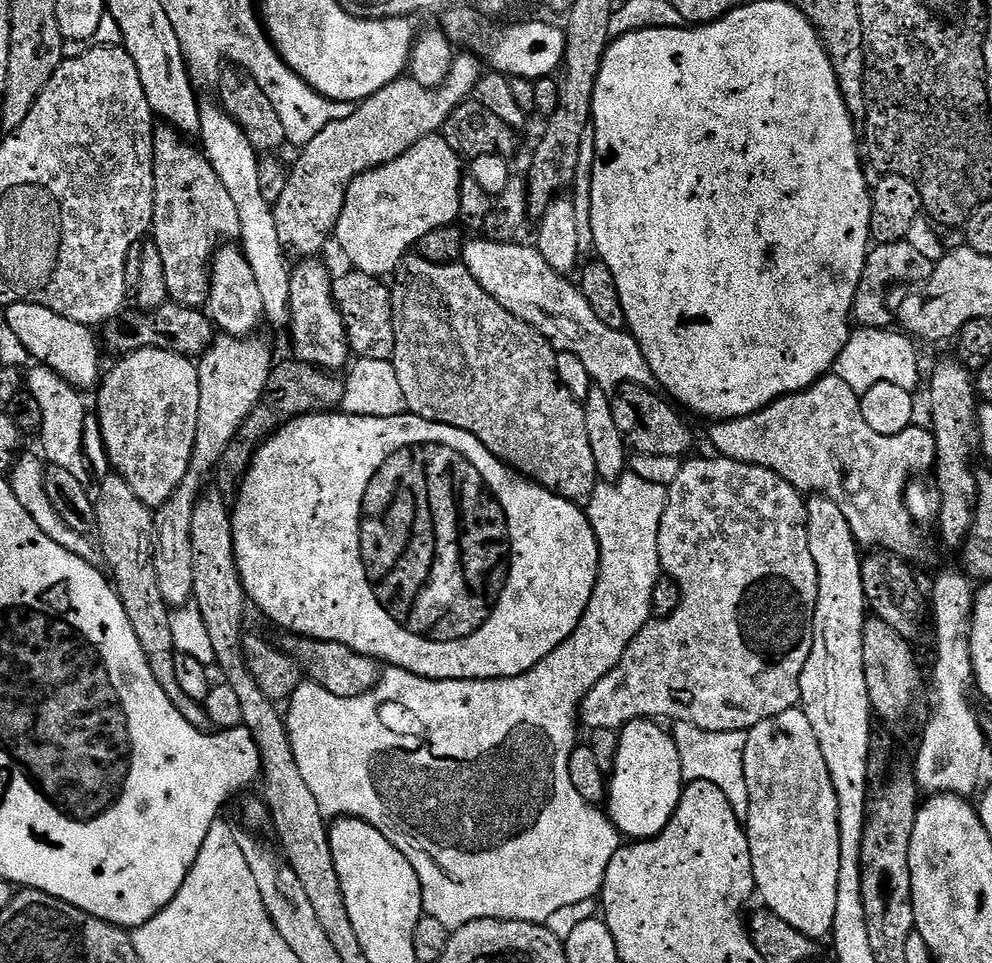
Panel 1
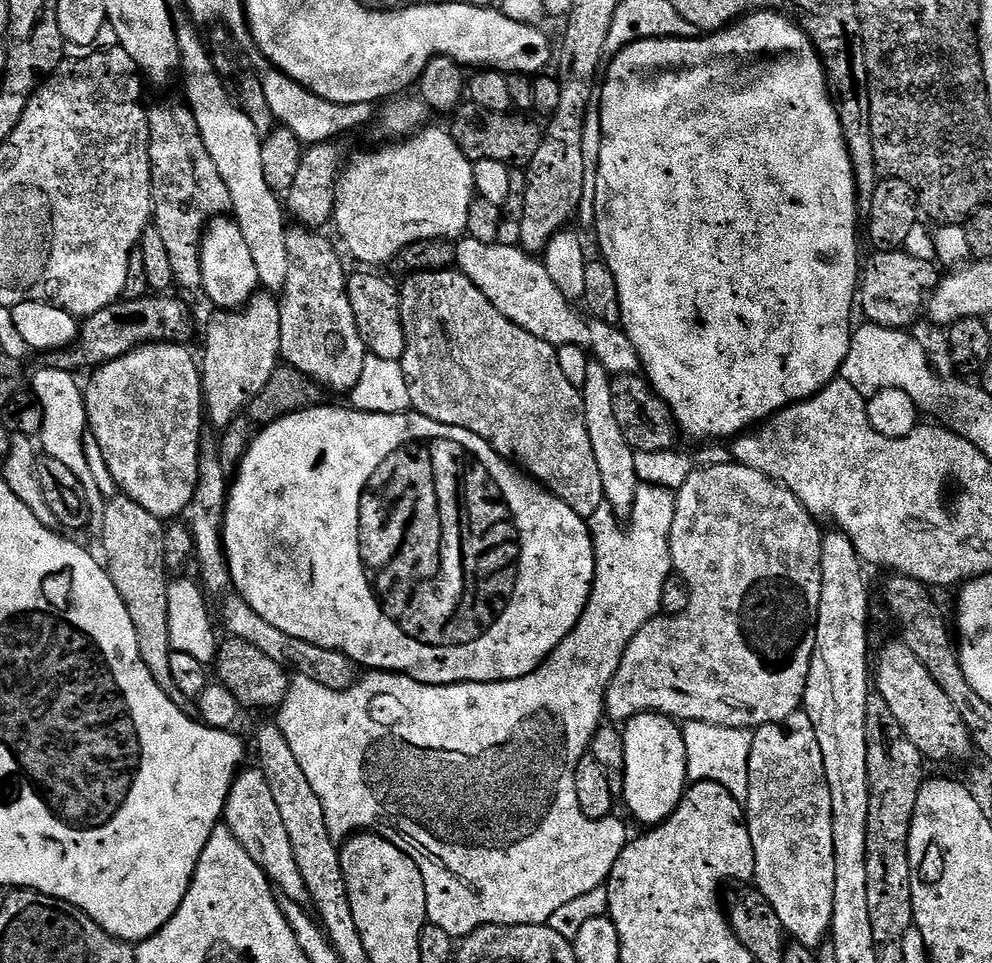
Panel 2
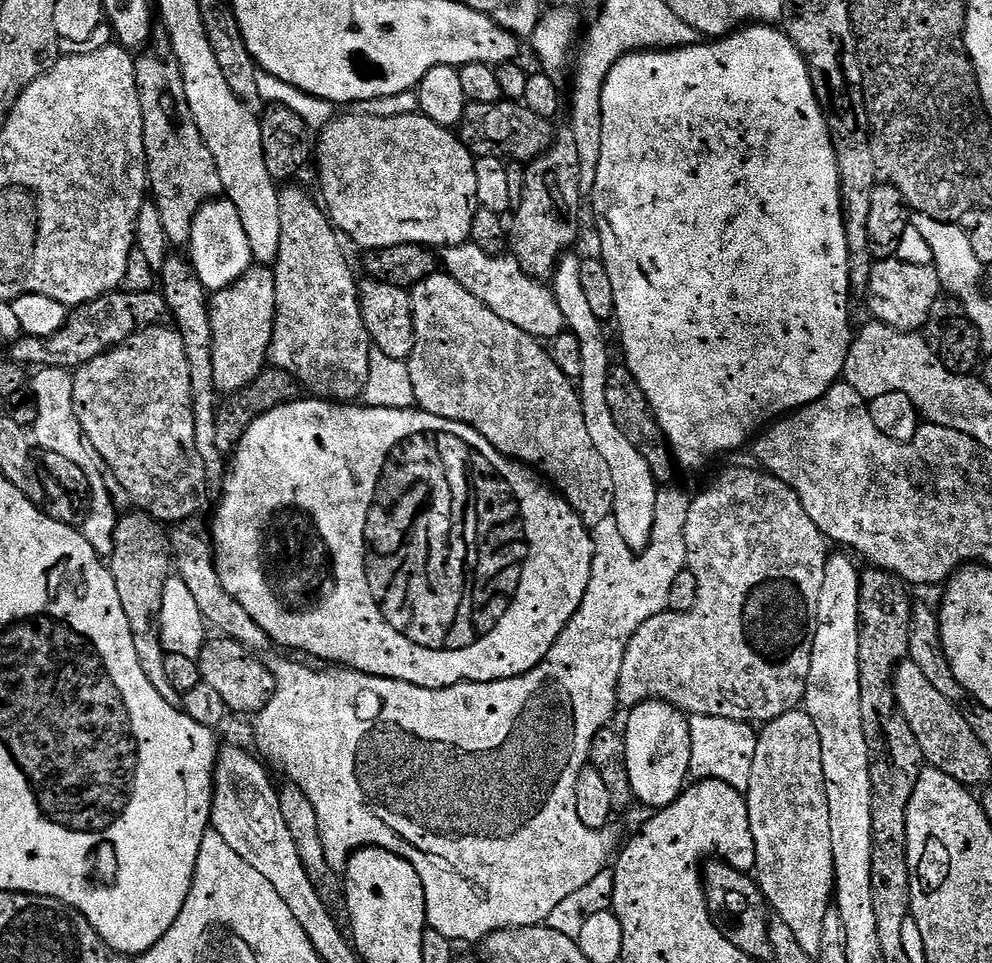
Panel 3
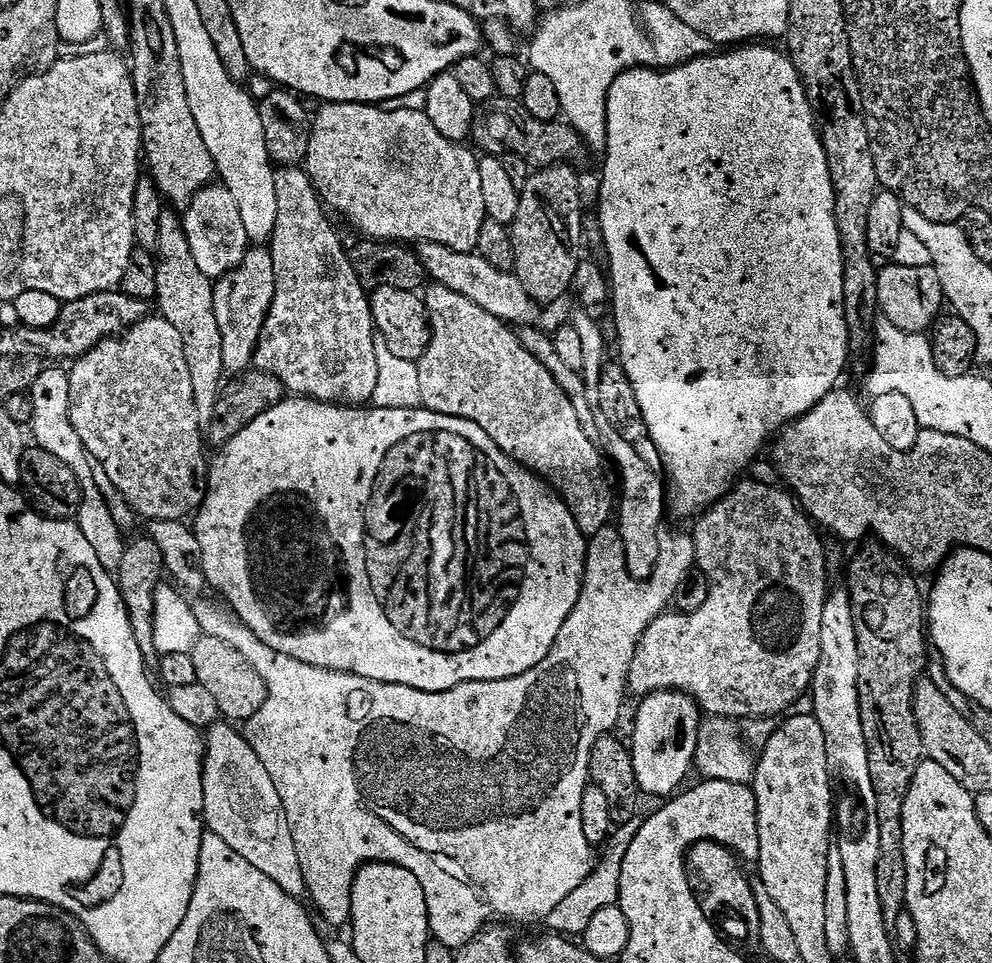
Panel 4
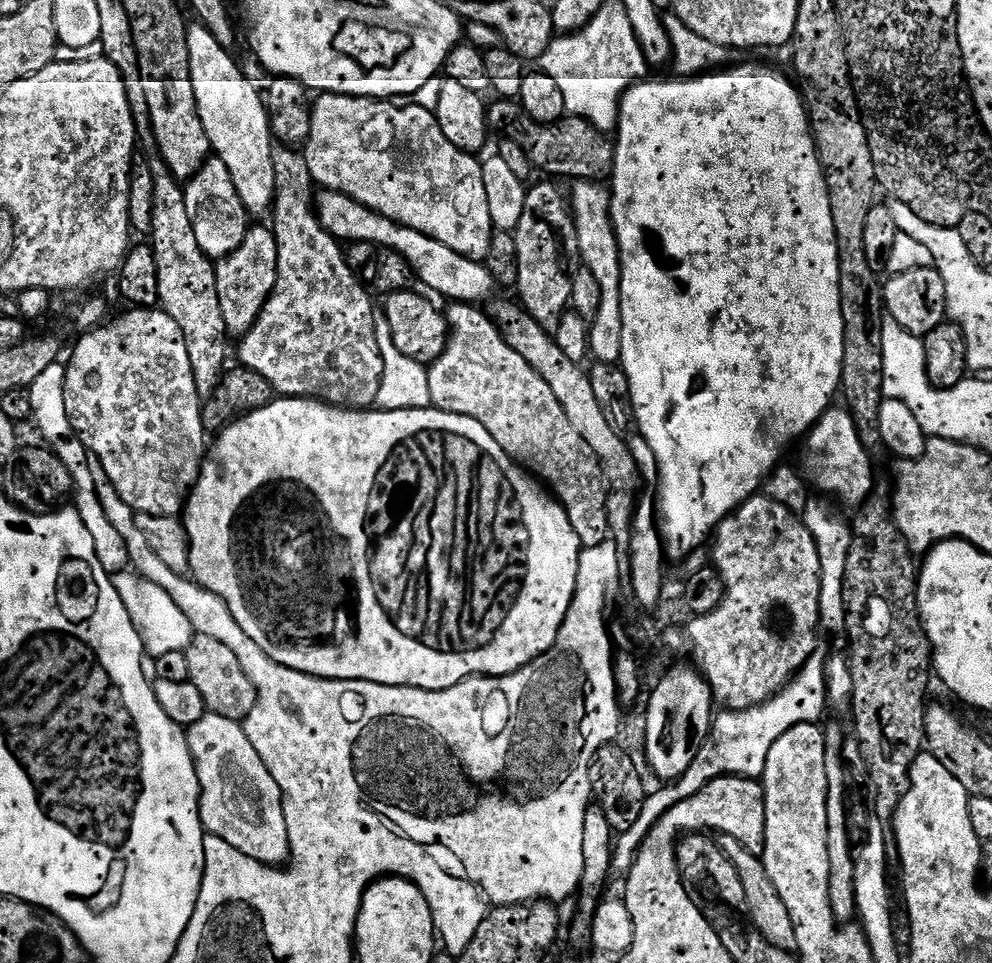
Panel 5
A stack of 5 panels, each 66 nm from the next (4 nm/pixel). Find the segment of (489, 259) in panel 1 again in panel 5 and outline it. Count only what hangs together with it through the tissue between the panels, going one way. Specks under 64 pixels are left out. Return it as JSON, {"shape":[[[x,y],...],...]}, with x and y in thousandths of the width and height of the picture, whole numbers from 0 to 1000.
{"shape":[[[324,198],[318,205],[317,215],[319,225],[323,233],[334,245],[338,245],[344,251],[373,251],[381,255],[389,255],[405,268],[415,277],[416,288],[423,291],[432,299],[432,304],[441,303],[449,307],[452,314],[485,314],[498,300],[498,292],[491,277],[483,270],[475,270],[458,260],[454,255],[446,255],[446,251],[438,251],[429,243],[421,243],[421,239],[407,237],[398,233],[388,224],[382,224],[377,218],[357,210],[355,206],[344,199]]]}

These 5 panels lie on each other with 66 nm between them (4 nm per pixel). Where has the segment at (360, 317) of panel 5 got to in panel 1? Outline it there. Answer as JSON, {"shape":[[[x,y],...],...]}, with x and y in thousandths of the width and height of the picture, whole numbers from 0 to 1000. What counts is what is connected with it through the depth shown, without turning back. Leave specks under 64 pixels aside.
{"shape":[[[306,268],[299,273],[302,275],[297,275],[294,278],[294,288],[292,289],[292,346],[294,345],[294,361],[298,364],[295,366],[297,373],[303,374],[306,378],[316,378],[319,382],[343,384],[343,381],[346,383],[352,377],[351,348],[347,337],[347,327],[341,322],[341,318],[335,308],[336,283],[331,283],[331,278],[325,271],[326,269],[323,268]]]}

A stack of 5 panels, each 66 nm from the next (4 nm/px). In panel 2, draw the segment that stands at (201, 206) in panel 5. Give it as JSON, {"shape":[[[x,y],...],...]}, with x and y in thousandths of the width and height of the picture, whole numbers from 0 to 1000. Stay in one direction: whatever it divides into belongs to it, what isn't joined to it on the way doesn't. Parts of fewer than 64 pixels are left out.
{"shape":[[[233,223],[217,224],[206,238],[206,250],[202,253],[204,268],[204,303],[210,306],[210,312],[222,322],[241,322],[250,315],[250,310],[258,306],[262,299],[260,280],[256,276],[256,267],[248,255],[248,247],[244,247],[244,239],[238,234]]]}

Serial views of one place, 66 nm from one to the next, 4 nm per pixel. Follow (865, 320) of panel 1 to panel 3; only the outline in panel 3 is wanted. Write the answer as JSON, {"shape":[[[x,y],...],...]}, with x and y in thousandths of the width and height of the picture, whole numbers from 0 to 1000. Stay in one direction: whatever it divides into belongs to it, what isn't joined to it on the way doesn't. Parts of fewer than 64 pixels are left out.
{"shape":[[[900,268],[880,273],[873,310],[880,333],[897,339],[902,345],[923,347],[939,330],[948,303],[950,304],[950,296],[946,280],[940,274],[922,275]]]}

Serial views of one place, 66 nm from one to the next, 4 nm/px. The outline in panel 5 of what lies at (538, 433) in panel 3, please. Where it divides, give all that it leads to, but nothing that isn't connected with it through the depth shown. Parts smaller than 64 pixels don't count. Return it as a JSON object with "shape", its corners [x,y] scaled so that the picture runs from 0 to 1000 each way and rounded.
{"shape":[[[456,314],[451,319],[452,358],[431,382],[434,423],[486,438],[509,471],[551,504],[555,514],[565,520],[589,569],[598,569],[614,560],[611,538],[614,510],[609,489],[599,467],[591,463],[591,455],[571,434],[571,426],[558,413],[550,393],[509,355],[499,333],[489,323],[483,324],[479,315]]]}

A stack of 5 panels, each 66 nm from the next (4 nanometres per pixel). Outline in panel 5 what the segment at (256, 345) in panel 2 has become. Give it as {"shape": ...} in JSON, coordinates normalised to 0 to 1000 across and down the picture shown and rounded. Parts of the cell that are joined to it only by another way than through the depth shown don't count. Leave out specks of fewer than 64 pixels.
{"shape":[[[251,236],[238,260],[217,275],[220,318],[231,350],[245,351],[264,326],[280,289],[280,255],[273,236]]]}

